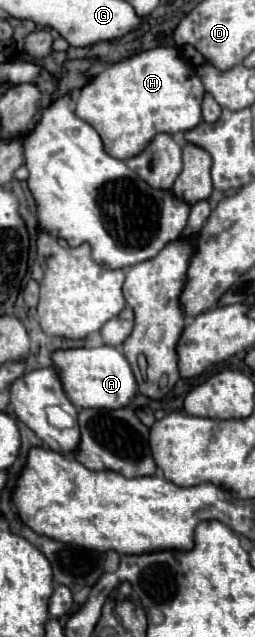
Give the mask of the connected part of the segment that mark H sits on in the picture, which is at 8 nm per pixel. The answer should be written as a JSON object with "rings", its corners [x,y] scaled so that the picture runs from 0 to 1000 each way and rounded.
{"rings":[[[624,71],[482,96],[435,99],[380,115],[310,146],[294,177],[396,215],[412,237],[459,250],[506,250],[616,212],[741,206],[788,193],[788,152],[804,137],[702,77]]]}

